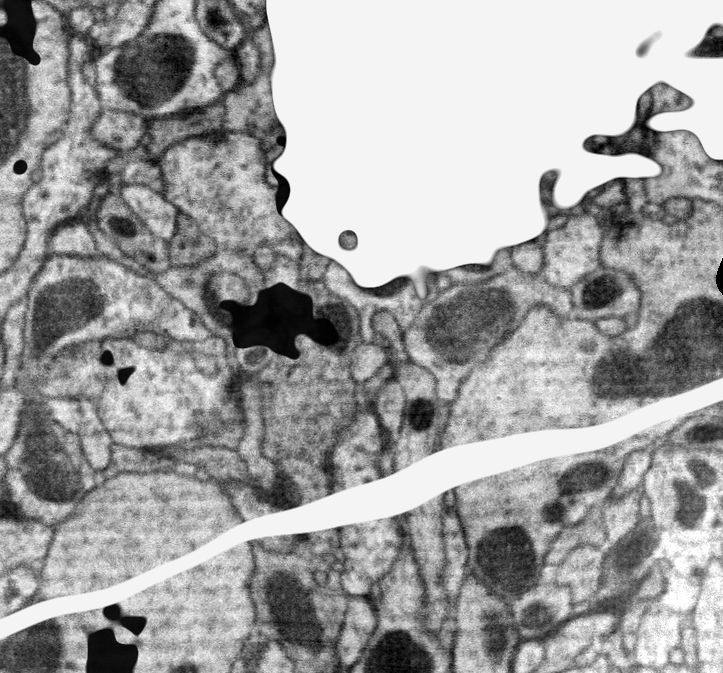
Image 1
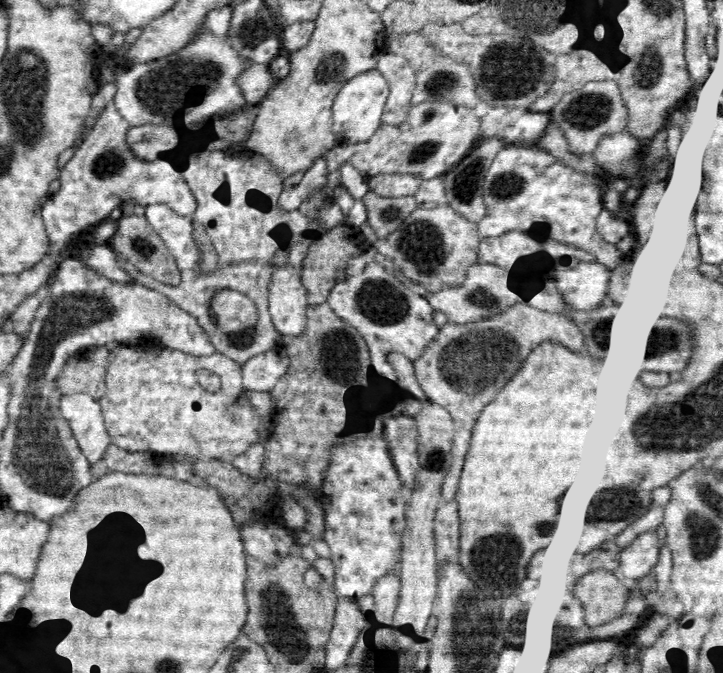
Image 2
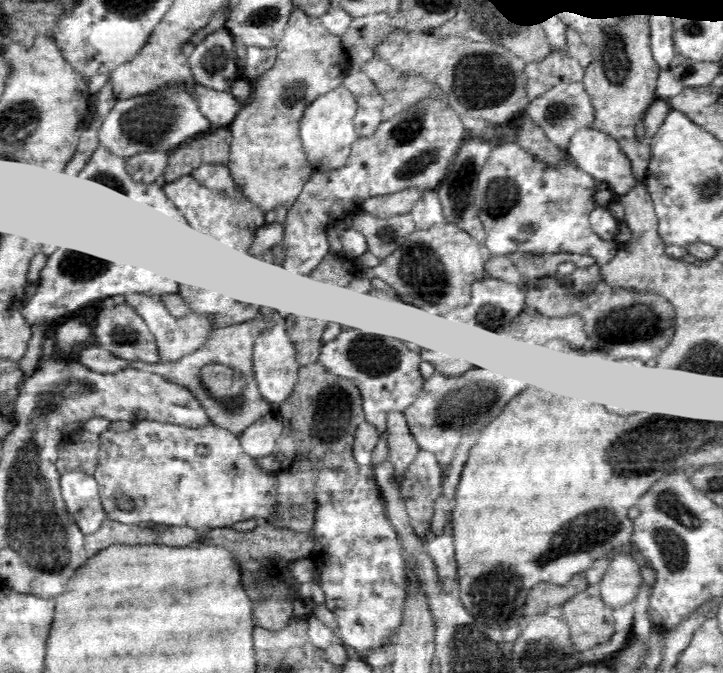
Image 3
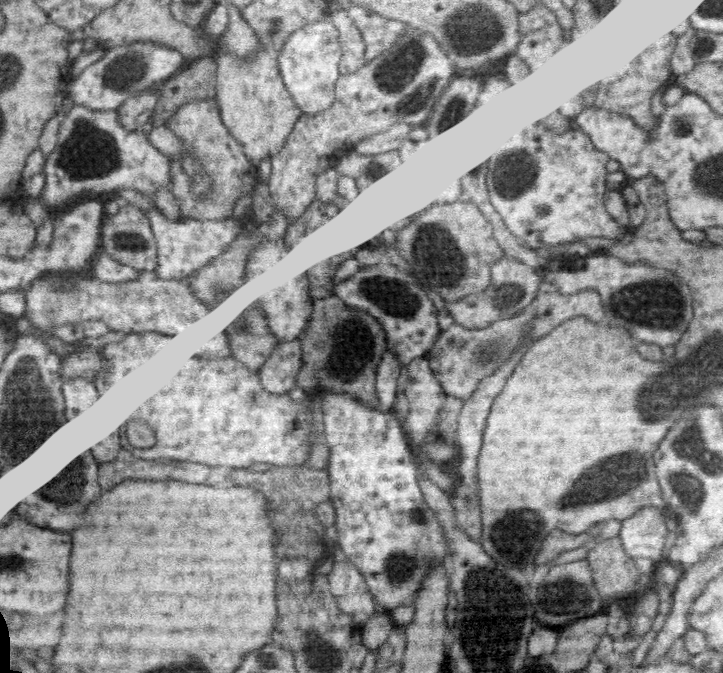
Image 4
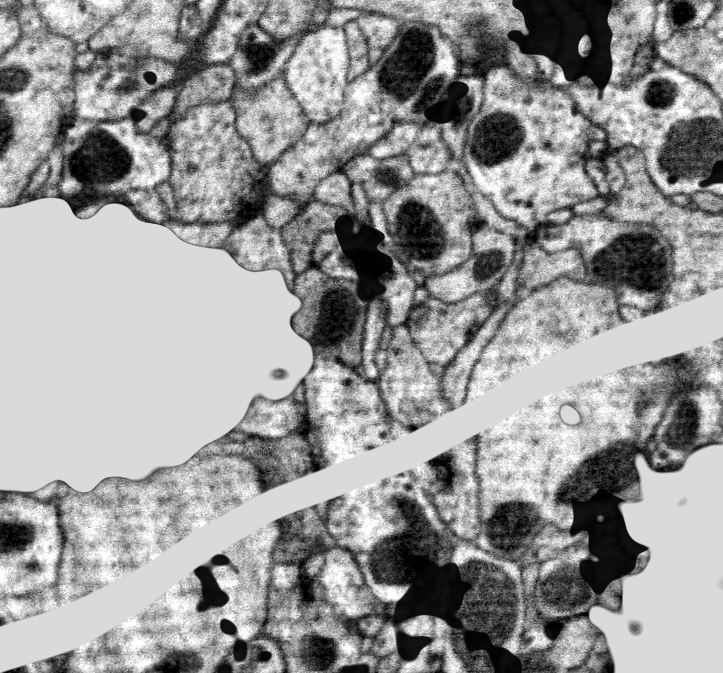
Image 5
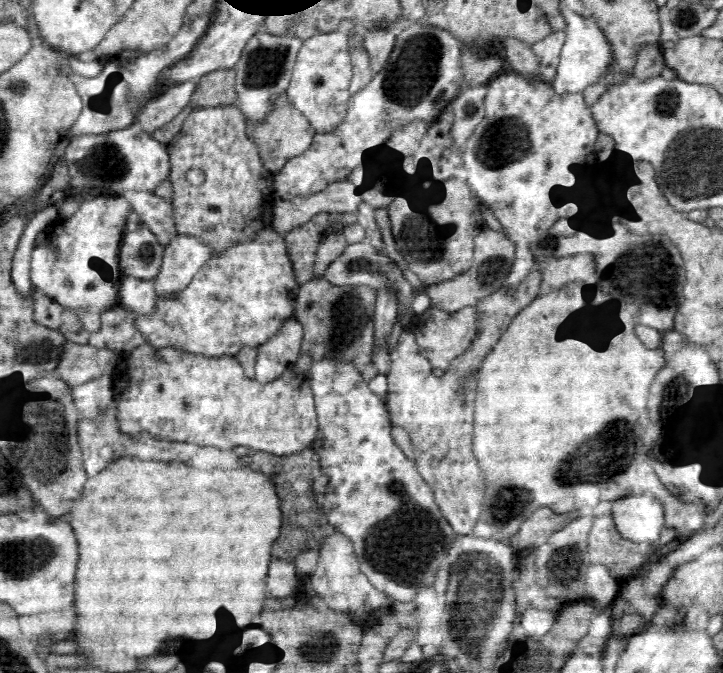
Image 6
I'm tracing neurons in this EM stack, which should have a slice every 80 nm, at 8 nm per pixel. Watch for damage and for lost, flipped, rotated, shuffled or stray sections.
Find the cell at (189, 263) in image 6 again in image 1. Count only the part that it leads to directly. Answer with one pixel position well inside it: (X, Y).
(159, 215)

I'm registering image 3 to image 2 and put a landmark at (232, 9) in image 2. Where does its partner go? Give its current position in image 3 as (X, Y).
(197, 41)

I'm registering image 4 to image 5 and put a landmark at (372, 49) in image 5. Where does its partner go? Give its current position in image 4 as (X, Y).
(364, 43)

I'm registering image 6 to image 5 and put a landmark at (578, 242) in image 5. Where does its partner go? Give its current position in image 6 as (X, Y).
(585, 256)

